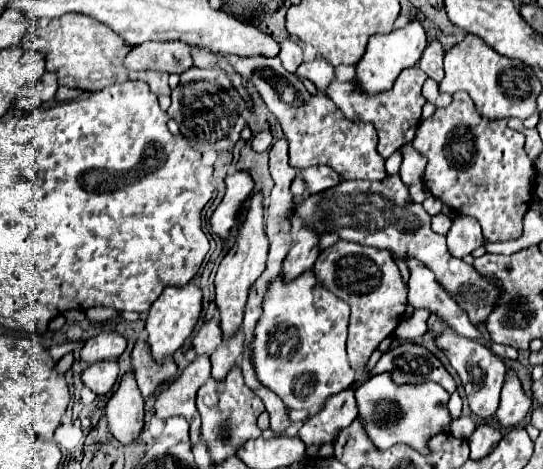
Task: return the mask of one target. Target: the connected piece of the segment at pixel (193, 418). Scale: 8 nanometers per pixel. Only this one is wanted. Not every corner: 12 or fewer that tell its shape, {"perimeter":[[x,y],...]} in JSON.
{"perimeter":[[207,355],[195,357],[157,397],[159,419],[185,417],[191,445],[201,437],[197,389],[211,377]]}

